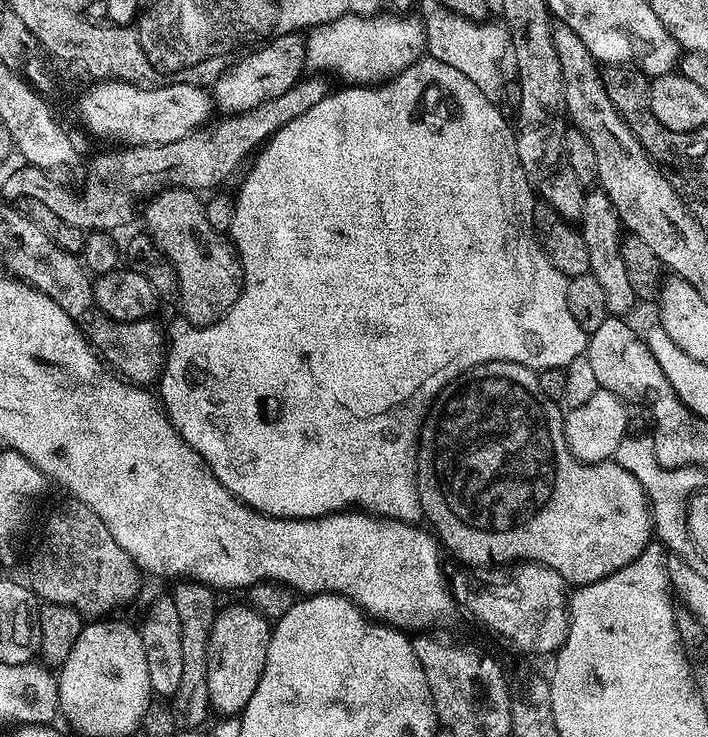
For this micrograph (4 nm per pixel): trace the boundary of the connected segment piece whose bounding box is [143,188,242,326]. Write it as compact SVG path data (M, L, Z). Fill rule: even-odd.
M166 188L156 198L156 204L143 205L144 228L176 267L180 287L178 305L184 311L181 312L183 319L193 326L212 324L228 311L240 292L240 257L225 233L210 226L205 201L200 201L197 193L189 192L187 188Z

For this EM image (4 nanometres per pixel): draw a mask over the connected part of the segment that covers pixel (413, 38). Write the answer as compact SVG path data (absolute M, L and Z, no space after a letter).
M375 14L373 16L343 16L334 22L311 29L304 41L304 63L313 73L329 72L352 86L375 86L386 80L393 80L402 70L409 68L414 61L425 55L425 27L412 14Z

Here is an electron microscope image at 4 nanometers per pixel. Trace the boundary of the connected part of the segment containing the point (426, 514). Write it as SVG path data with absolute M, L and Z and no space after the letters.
M514 362L479 364L477 368L463 372L457 380L452 380L432 401L424 424L420 427L420 442L416 446L416 485L423 519L432 523L431 531L438 537L439 543L447 551L449 548L462 563L469 564L472 568L488 568L491 564L515 565L517 562L531 562L552 569L569 585L593 584L622 570L622 566L634 562L634 558L642 554L642 550L654 536L653 514L650 511L648 495L636 481L634 474L627 472L615 459L603 460L597 464L583 464L576 459L568 449L564 437L564 416L561 409L542 394L540 377L536 372Z

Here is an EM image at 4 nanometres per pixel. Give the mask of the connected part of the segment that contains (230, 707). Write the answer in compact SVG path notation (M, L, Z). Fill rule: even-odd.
M247 603L221 607L214 618L206 650L208 703L213 713L239 717L250 702L266 666L270 621Z

